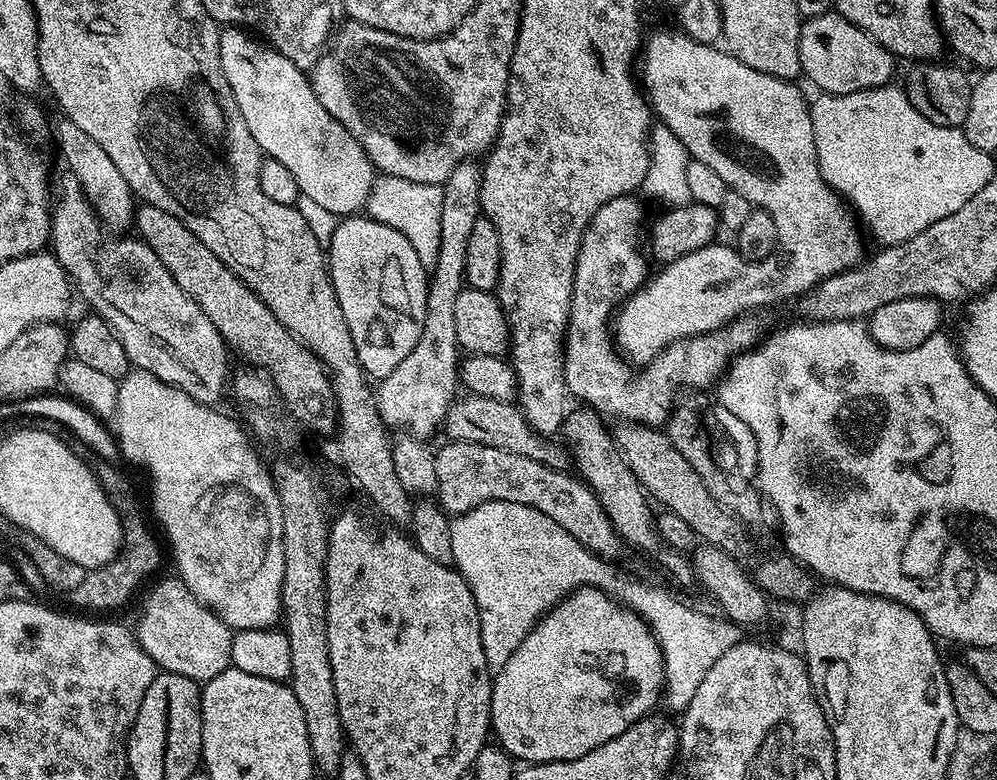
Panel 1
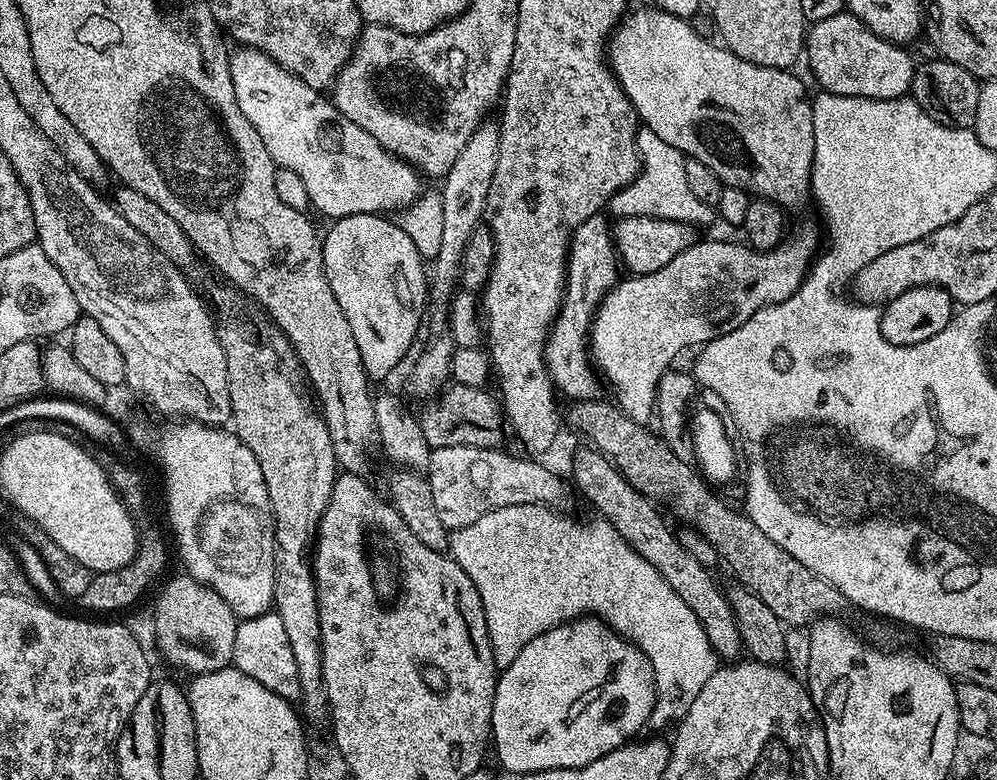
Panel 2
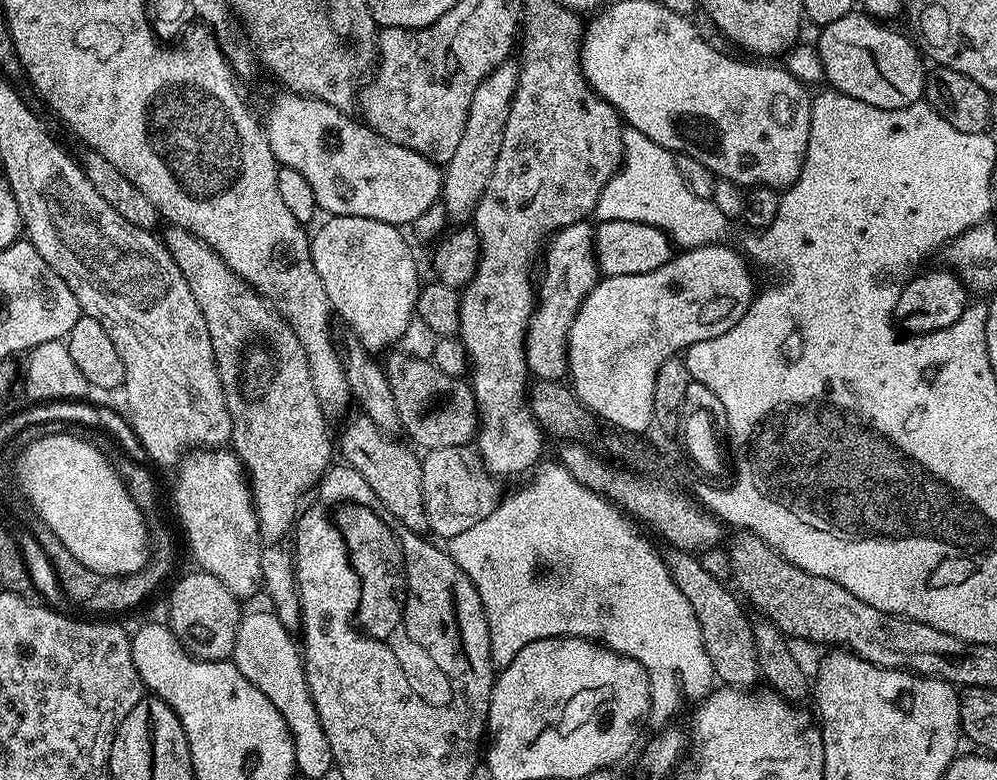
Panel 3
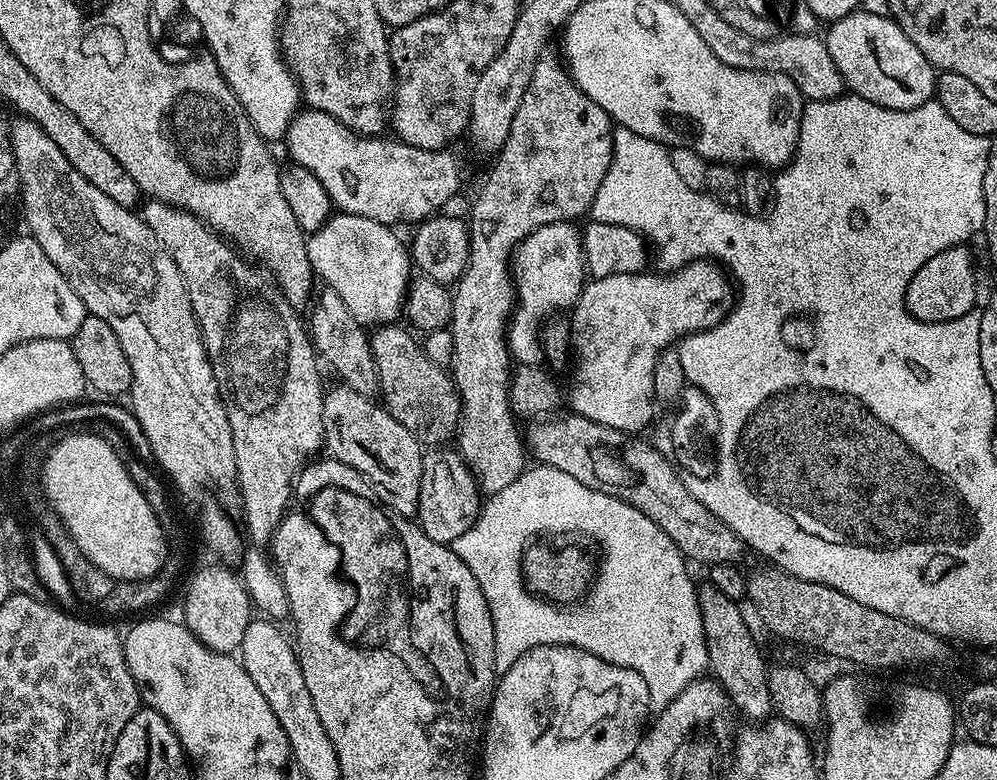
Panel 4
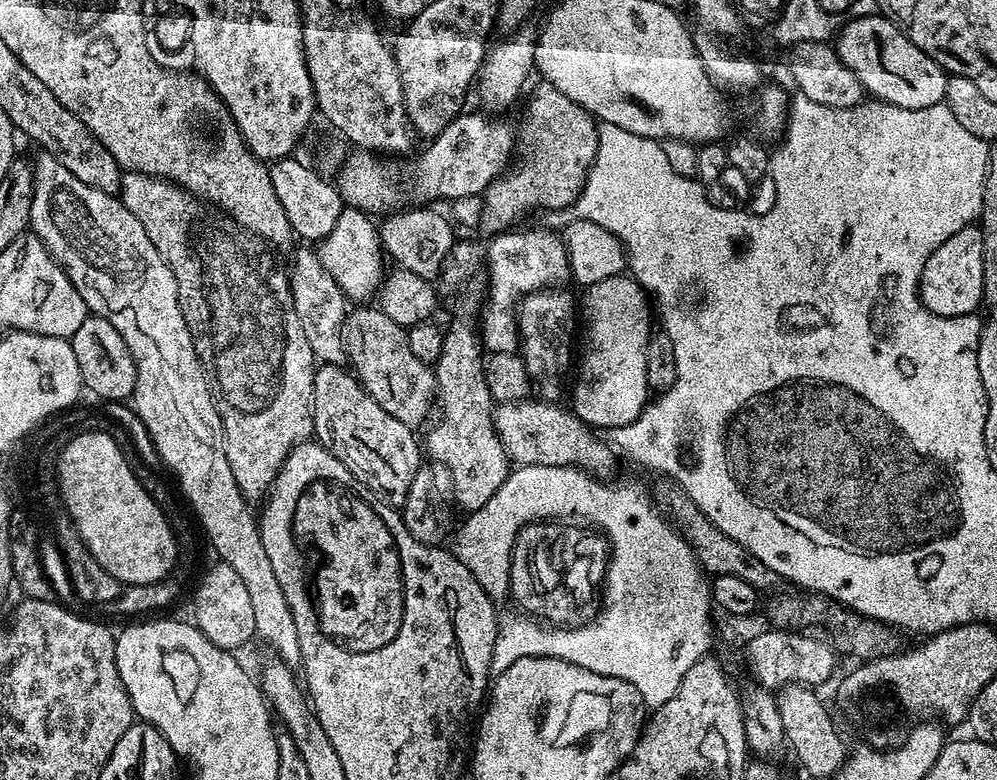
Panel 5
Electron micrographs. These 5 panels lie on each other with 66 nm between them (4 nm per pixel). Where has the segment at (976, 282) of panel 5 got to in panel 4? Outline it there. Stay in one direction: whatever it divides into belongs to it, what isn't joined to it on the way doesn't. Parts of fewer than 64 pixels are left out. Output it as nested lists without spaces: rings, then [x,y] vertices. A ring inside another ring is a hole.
[[[957,246],[942,250],[934,254],[934,258],[930,258],[930,262],[914,274],[914,278],[910,278],[904,304],[911,316],[922,322],[950,322],[977,307],[976,268],[972,265],[970,249],[968,246]]]

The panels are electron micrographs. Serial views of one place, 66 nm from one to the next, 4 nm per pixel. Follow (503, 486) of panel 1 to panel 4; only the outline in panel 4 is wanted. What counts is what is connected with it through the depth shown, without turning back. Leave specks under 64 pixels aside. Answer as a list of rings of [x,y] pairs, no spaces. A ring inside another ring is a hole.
[[[432,450],[424,456],[421,489],[414,516],[426,538],[434,538],[434,542],[451,546],[454,538],[466,534],[466,530],[470,530],[470,526],[474,526],[479,518],[482,496],[475,476],[468,469],[467,462],[460,457],[459,451],[440,451],[444,450]]]

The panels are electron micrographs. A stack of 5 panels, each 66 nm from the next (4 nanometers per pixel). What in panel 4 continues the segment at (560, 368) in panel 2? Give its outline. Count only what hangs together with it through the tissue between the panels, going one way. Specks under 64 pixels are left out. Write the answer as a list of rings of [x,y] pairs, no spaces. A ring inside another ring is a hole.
[[[563,220],[550,222],[546,226],[538,226],[523,242],[517,244],[510,257],[510,271],[516,290],[514,311],[506,329],[508,338],[508,355],[516,364],[536,364],[542,356],[542,325],[553,314],[576,307],[576,300],[582,294],[586,283],[584,267],[584,251],[580,238],[581,229],[575,223]]]

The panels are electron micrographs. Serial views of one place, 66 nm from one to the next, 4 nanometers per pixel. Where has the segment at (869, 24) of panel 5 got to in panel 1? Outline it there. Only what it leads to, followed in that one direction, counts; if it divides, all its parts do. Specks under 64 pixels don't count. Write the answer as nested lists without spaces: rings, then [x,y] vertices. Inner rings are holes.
[[[827,10],[817,16],[809,16],[801,23],[798,58],[803,79],[808,79],[814,87],[820,88],[816,90],[830,96],[854,94],[867,88],[885,87],[891,81],[888,79],[892,76],[892,63],[894,63],[891,52],[886,51],[878,42],[874,42],[874,38],[870,38],[870,34],[866,34],[866,30],[854,26],[854,22],[842,18],[835,10]]]

